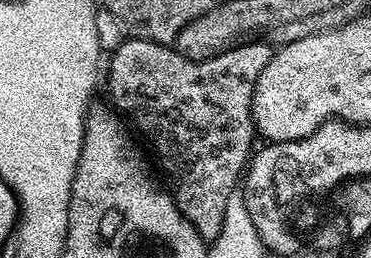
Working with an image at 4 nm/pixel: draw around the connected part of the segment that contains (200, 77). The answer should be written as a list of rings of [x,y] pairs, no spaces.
[[[129,37],[123,40],[110,59],[110,76],[104,79],[104,83],[110,86],[109,102],[119,116],[129,120],[132,127],[134,122],[135,132],[138,130],[150,142],[159,165],[170,178],[168,187],[180,213],[202,234],[203,239],[212,240],[220,233],[228,197],[235,194],[237,187],[234,186],[240,183],[240,176],[255,146],[256,132],[250,106],[254,82],[270,60],[271,44],[245,43],[242,47],[233,47],[230,51],[196,63],[185,59],[173,46],[163,42]]]

